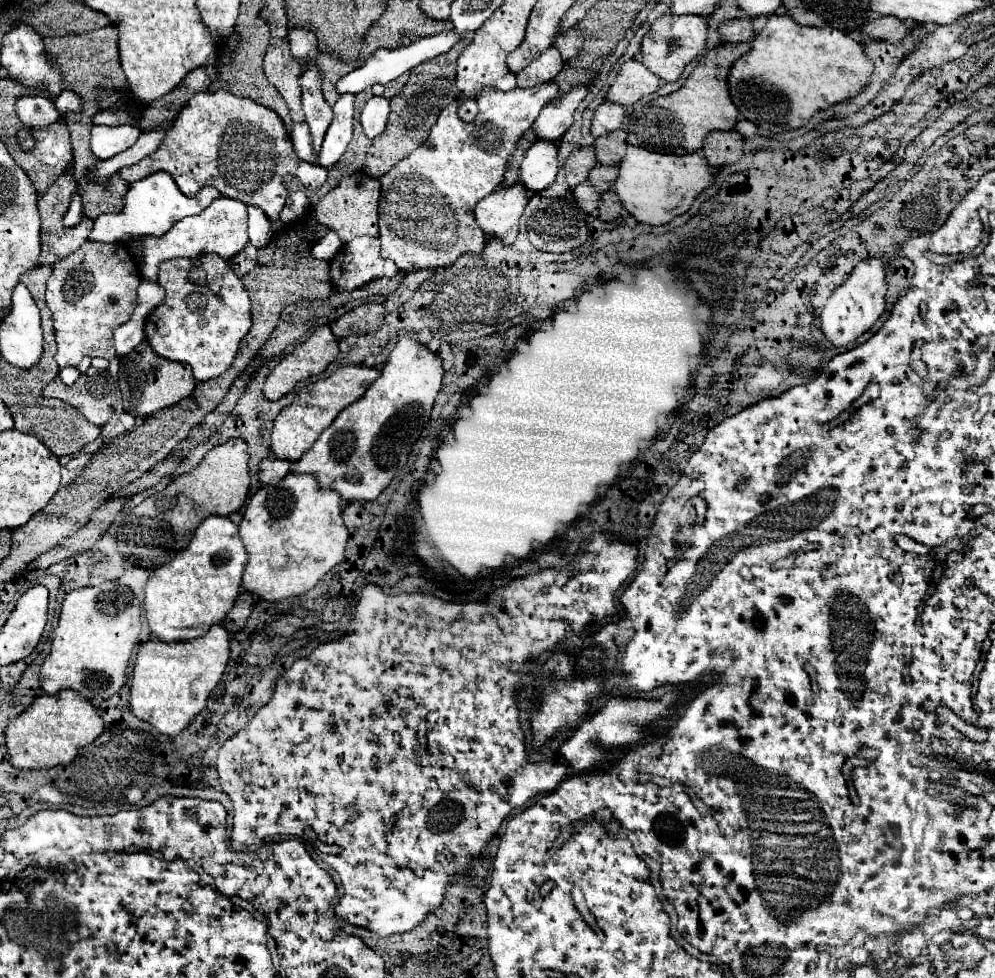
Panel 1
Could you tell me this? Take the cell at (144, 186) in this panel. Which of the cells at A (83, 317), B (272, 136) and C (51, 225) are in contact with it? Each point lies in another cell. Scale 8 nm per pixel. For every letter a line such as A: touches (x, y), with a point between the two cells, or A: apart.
A: touches (107, 242)
B: touches (177, 184)
C: touches (91, 229)

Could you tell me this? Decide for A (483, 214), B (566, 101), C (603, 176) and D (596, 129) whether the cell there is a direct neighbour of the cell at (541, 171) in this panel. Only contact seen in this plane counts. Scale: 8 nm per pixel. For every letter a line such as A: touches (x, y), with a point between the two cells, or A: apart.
A: touches (523, 187)
B: touches (547, 140)
C: apart
D: apart

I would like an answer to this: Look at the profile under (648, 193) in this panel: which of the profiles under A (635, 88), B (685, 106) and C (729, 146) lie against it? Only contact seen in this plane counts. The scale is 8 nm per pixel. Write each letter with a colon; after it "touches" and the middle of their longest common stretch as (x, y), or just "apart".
A: apart
B: touches (659, 151)
C: touches (705, 160)

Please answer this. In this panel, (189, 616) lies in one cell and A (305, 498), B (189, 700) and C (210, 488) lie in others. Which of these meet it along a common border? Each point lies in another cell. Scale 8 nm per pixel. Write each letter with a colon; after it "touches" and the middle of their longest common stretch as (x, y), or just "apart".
A: touches (246, 556)
B: touches (185, 640)
C: touches (209, 516)

